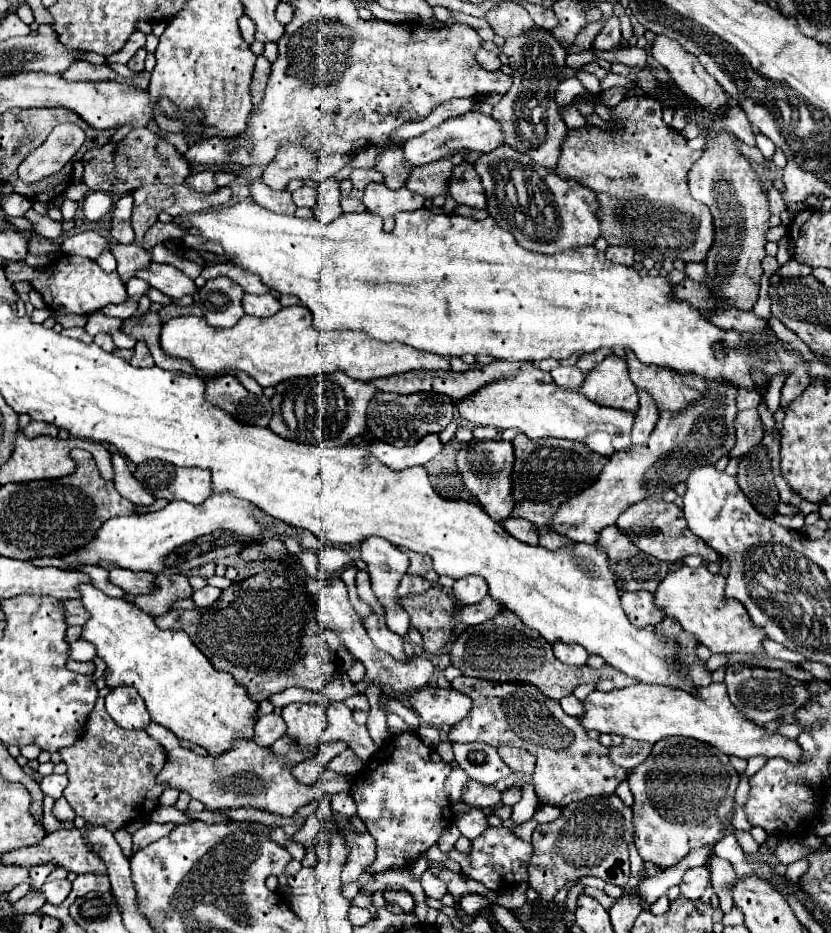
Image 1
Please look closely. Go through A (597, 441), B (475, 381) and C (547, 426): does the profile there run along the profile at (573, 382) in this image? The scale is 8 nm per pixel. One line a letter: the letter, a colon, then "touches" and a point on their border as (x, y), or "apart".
A: apart
B: apart
C: touches (559, 387)

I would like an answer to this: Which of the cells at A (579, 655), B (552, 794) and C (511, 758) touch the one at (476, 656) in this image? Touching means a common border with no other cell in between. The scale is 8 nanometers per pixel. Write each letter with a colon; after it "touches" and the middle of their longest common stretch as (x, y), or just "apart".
A: touches (564, 662)
B: touches (513, 682)
C: apart

